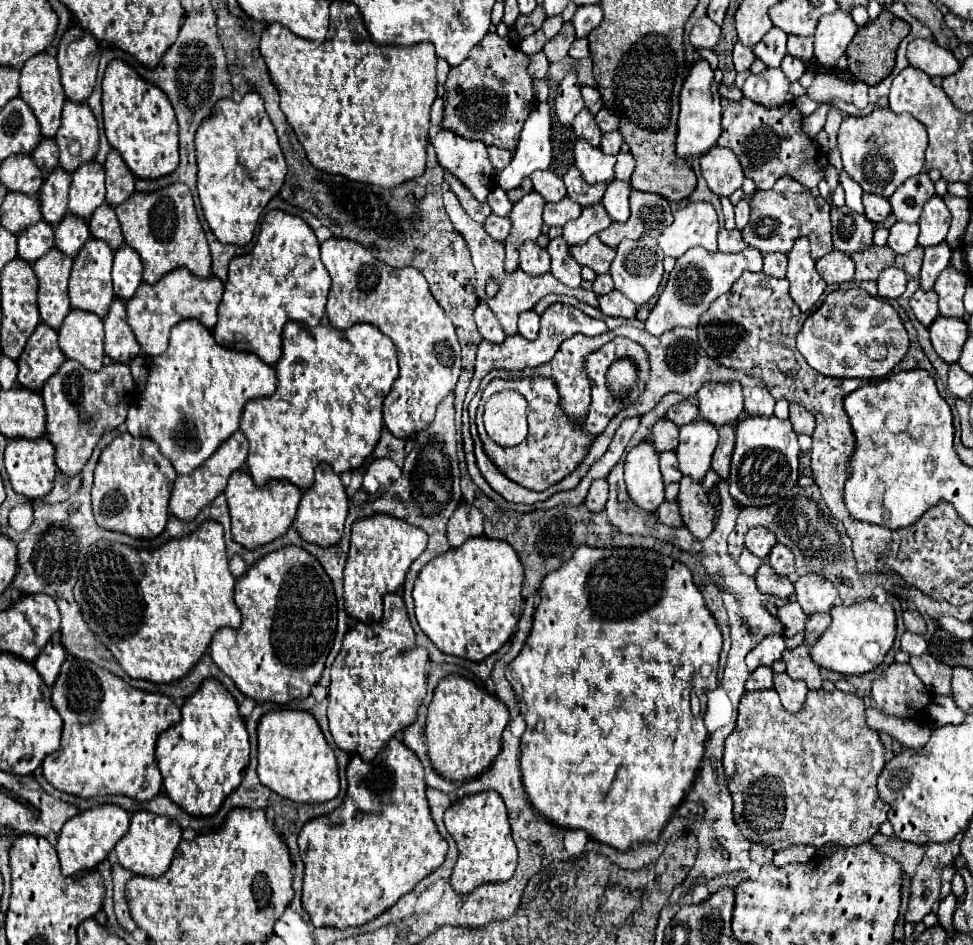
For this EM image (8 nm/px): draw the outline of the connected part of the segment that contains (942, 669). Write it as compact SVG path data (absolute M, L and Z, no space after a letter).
M931 654L913 656L909 660L909 664L913 666L913 670L921 678L921 682L929 688L929 692L949 696L949 674L951 674L949 666L937 662Z

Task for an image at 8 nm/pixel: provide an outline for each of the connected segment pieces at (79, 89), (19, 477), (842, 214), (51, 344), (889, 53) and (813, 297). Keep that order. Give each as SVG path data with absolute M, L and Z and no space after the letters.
M73 26L65 32L57 50L61 84L67 100L85 102L95 88L99 66L99 46L95 36Z
M47 436L37 440L9 440L5 470L17 494L29 500L45 498L53 488L57 472L53 444L49 444Z
M847 206L831 208L831 226L833 244L845 254L861 252L861 248L869 248L873 244L873 224L863 214L857 214Z
M39 324L27 340L25 352L17 360L19 384L27 390L39 392L63 362L65 354L57 344L57 332L47 324Z
M883 10L877 20L859 28L855 40L847 48L847 60L849 60L851 76L859 82L869 84L869 86L879 84L883 78L887 78L891 74L891 70L895 66L897 46L907 34L909 34L909 24L905 20L893 16L889 10Z
M805 236L795 240L787 258L787 280L791 284L789 294L793 302L799 306L799 310L807 312L817 304L827 284L815 270L815 262L809 256L809 240Z

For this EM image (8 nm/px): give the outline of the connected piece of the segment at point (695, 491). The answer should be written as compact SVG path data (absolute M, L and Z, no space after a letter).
M683 476L679 484L681 484L681 490L679 490L677 502L681 506L685 526L691 530L695 538L705 540L715 526L715 510L709 504L707 492L703 490L701 482L691 480L689 476Z

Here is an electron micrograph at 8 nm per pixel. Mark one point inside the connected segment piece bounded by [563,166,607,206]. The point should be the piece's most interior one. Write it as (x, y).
(577, 189)

